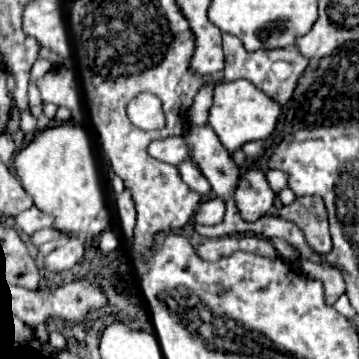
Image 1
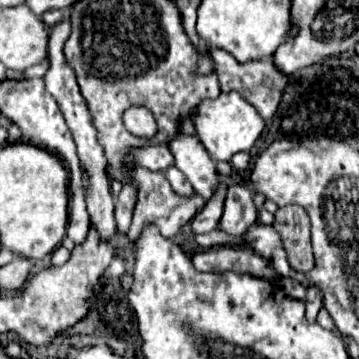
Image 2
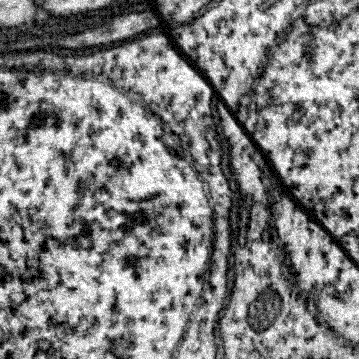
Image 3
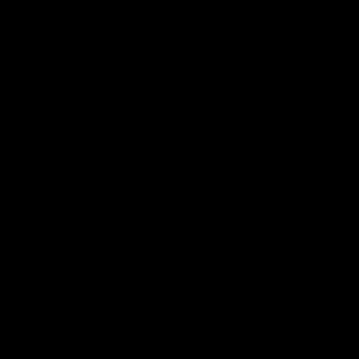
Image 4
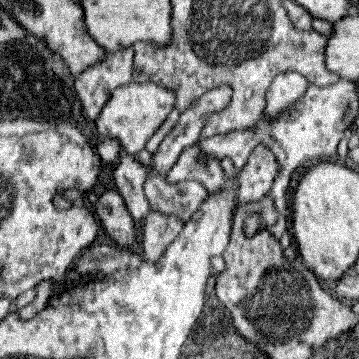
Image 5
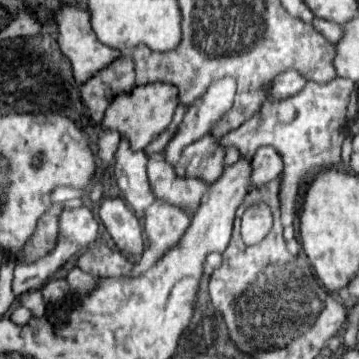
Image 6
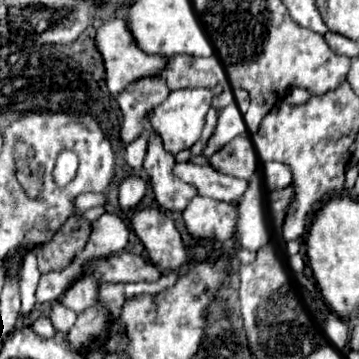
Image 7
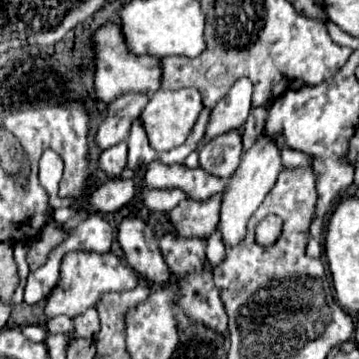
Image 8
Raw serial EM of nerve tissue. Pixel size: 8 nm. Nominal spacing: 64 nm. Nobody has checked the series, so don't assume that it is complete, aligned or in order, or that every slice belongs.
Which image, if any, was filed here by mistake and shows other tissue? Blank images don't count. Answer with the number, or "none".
3

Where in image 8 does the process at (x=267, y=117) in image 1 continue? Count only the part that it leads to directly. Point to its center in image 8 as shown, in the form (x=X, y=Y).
(x=170, y=117)

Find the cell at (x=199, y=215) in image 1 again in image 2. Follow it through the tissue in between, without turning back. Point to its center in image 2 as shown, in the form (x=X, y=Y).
(x=207, y=220)

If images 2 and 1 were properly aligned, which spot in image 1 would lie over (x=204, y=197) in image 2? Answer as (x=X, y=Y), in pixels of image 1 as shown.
(x=213, y=186)

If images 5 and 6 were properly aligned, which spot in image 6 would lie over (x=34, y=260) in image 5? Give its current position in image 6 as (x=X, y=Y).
(x=34, y=260)

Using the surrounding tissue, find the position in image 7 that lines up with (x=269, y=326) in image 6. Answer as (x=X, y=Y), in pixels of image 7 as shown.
(x=300, y=332)

